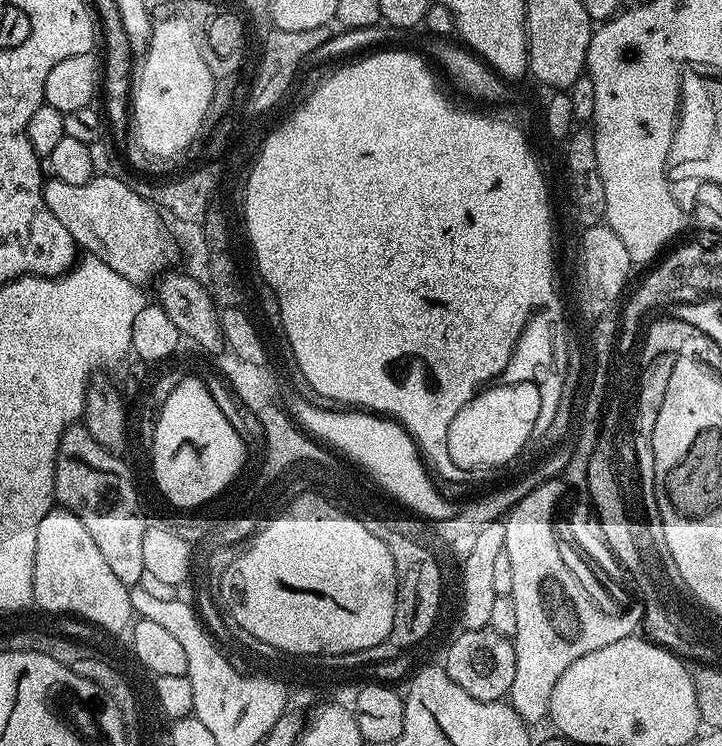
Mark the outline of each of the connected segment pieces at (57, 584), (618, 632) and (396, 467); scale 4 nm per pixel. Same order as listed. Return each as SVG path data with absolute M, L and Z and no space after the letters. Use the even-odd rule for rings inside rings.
M56 506L42 518L38 524L32 575L33 603L36 606L48 612L78 614L110 632L120 632L131 625L134 616L128 589L73 512Z
M558 479L545 480L530 490L511 508L503 521L506 530L504 551L511 563L511 592L514 602L514 615L518 621L514 643L516 646L516 665L514 666L514 686L510 693L512 708L521 720L545 719L550 706L550 694L554 694L554 686L562 674L566 674L566 666L574 666L582 654L590 654L590 650L602 650L602 646L610 646L610 642L622 642L622 638L637 635L644 623L643 607L636 606L621 611L619 616L602 614L586 594L582 594L582 586L574 582L570 570L563 564L556 541L557 529L552 528L552 515L558 512L560 503Z
M300 400L296 404L294 416L305 433L331 446L337 453L345 452L349 456L347 459L363 469L385 492L389 492L393 500L399 500L407 509L416 504L413 513L421 517L429 516L430 521L437 522L448 520L448 512L458 512L457 505L452 500L443 500L439 487L432 492L437 485L416 447L416 441L395 420L368 410L336 411L340 412L331 412L328 408L319 408L316 404Z

